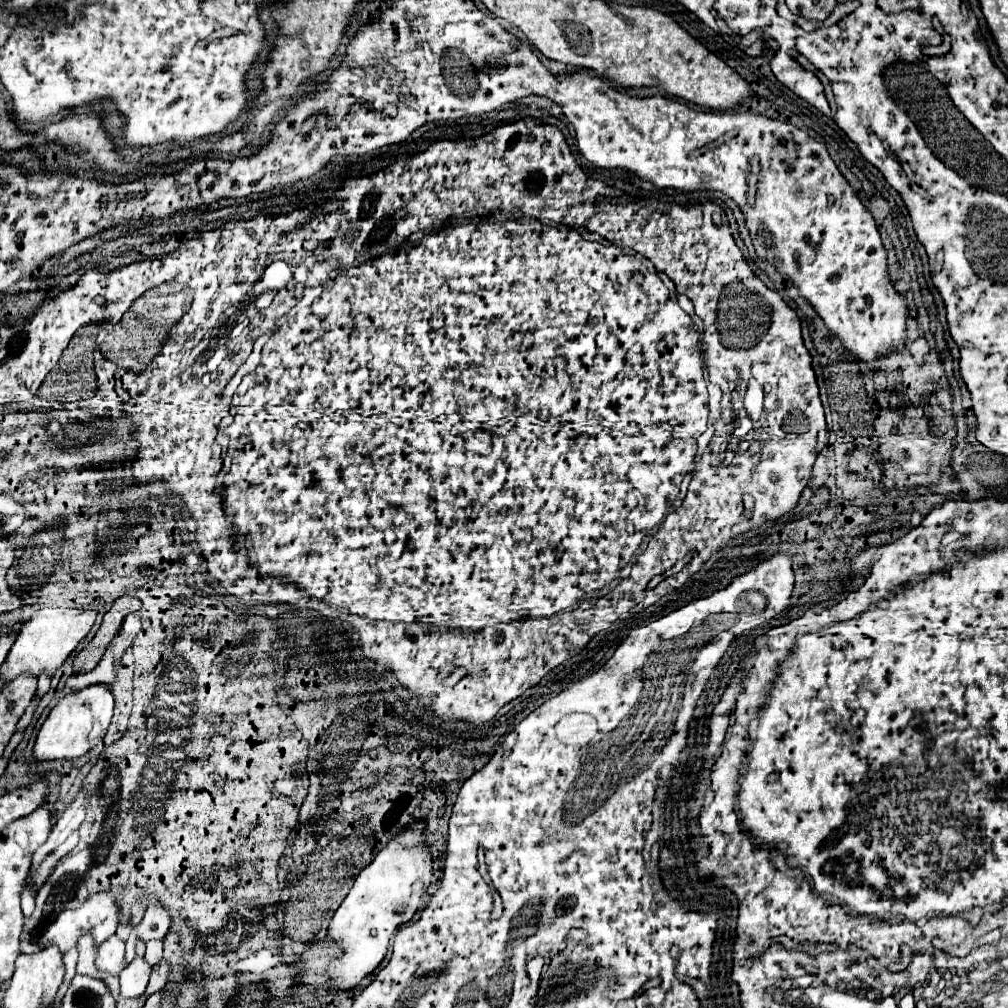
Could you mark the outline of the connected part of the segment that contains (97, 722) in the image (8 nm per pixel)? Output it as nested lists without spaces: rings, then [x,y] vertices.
[[[93,684],[79,692],[63,696],[57,706],[49,712],[43,728],[39,730],[35,742],[35,758],[39,760],[73,760],[77,756],[87,754],[93,746],[97,746],[111,722],[113,716],[113,694],[105,684]]]

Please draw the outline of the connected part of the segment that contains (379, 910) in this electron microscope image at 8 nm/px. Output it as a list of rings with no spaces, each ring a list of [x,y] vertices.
[[[419,820],[385,844],[373,862],[359,872],[351,892],[337,908],[327,940],[343,948],[343,954],[335,958],[335,974],[331,974],[343,990],[355,988],[369,976],[385,958],[397,928],[409,922],[417,910],[425,908],[423,896],[433,882],[433,858],[425,826],[427,822]]]

